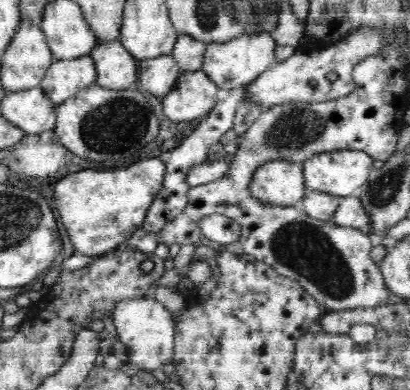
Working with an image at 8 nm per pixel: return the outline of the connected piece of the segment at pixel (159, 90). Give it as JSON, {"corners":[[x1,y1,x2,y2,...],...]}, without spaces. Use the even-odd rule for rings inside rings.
{"corners":[[172,54,142,59,140,67,140,84,157,98,163,98,172,92,182,73]]}

